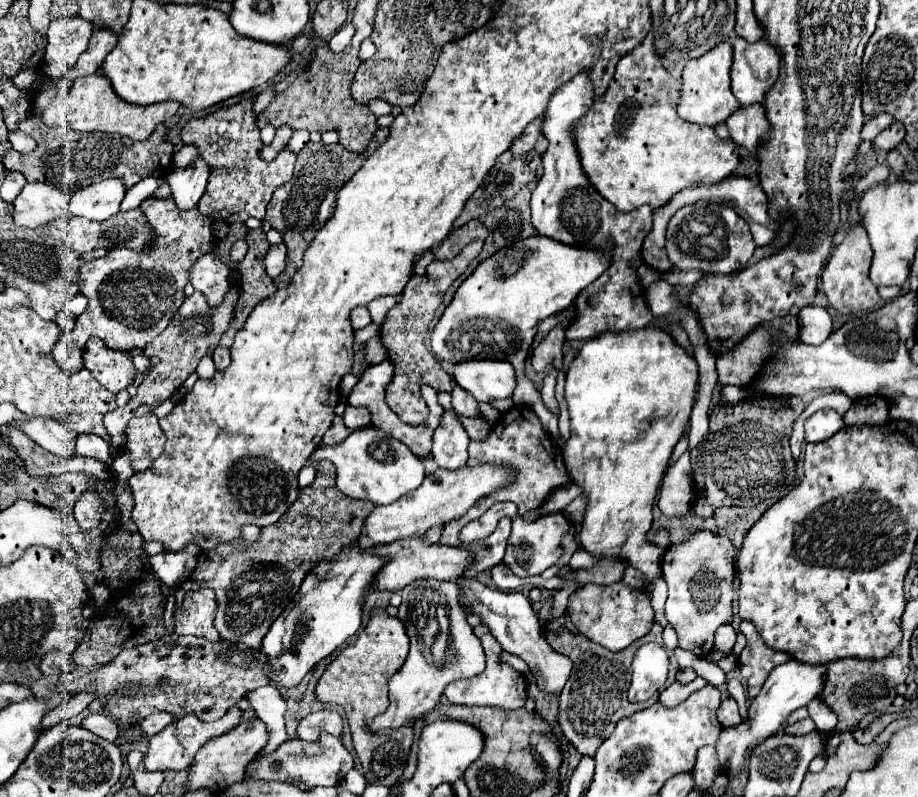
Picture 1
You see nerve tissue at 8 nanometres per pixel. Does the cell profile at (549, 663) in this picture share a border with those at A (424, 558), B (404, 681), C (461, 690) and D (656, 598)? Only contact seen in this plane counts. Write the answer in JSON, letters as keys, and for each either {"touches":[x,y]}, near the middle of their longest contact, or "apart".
{"A":{"touches":[458,577]},"B":{"touches":[458,597]},"C":{"touches":[493,635]},"D":"apart"}

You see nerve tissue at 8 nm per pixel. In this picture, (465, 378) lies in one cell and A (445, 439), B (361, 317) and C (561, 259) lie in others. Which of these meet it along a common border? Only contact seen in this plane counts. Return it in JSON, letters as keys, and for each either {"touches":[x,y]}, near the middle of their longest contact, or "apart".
{"A":"apart","B":"apart","C":{"touches":[500,360]}}

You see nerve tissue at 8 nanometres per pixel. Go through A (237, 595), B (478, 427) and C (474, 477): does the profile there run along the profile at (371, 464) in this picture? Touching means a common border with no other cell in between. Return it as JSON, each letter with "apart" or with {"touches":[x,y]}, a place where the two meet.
{"A":{"touches":[341,490]},"B":"apart","C":{"touches":[402,495]}}

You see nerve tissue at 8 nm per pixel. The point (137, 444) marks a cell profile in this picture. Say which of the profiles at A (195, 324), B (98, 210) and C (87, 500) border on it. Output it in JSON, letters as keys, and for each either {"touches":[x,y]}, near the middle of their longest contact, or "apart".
{"A":{"touches":[126,429]},"B":"apart","C":"apart"}

